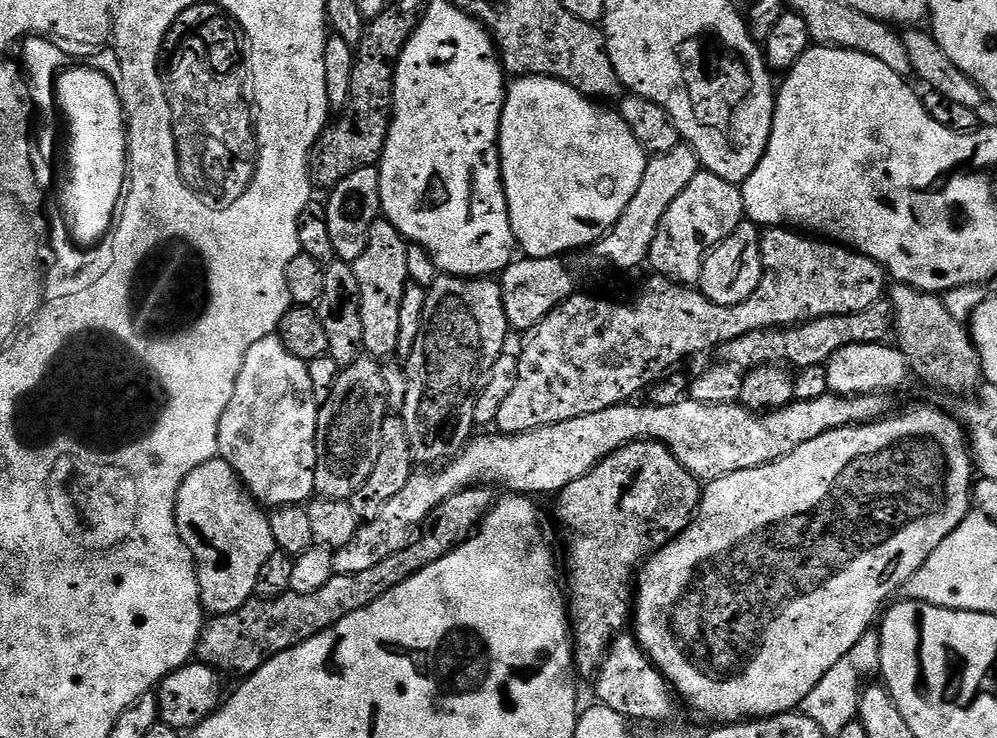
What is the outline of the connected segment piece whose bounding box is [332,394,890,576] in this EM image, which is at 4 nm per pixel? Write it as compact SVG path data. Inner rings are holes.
M829 394L822 398L814 398L814 402L793 400L784 408L773 408L772 411L757 414L743 404L703 404L691 398L679 400L674 406L658 406L651 402L629 402L615 404L612 408L598 410L594 414L582 414L582 418L570 418L570 422L558 422L550 426L535 428L517 436L491 434L469 439L468 443L435 470L413 471L410 482L382 506L382 510L370 521L361 523L350 542L332 552L332 570L337 576L342 574L358 574L361 570L370 570L378 566L382 558L390 558L390 554L398 554L413 539L421 522L428 517L446 498L458 494L464 488L477 486L495 486L505 488L508 494L536 494L532 492L549 492L555 494L570 486L578 478L582 478L602 458L606 458L614 450L632 444L635 440L657 440L664 444L682 462L682 466L691 476L701 482L717 480L719 476L734 474L738 470L754 470L763 464L772 464L782 459L786 454L798 450L802 442L810 442L810 438L818 438L818 434L826 434L835 428L850 428L854 424L868 424L871 420L879 420L889 415L890 408L883 395L870 396L838 396Z

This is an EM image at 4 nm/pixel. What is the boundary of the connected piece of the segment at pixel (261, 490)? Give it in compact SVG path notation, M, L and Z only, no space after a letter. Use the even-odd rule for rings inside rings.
M273 334L254 342L250 350L246 350L246 358L242 362L242 370L238 370L238 378L234 382L234 394L230 394L230 402L222 414L222 422L218 426L218 446L220 447L219 459L227 462L240 476L244 487L252 494L253 500L261 505L273 508L290 508L293 506L304 506L313 499L316 487L314 486L314 466L316 465L316 410L318 400L315 400L314 389L309 382L309 374L305 361L290 354L286 346L281 342L279 335Z

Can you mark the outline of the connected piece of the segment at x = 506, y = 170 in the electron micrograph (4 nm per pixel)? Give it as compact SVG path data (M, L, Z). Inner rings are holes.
M521 76L507 85L500 119L500 173L510 214L512 233L525 257L551 260L571 248L595 245L611 230L622 210L634 198L650 159L638 138L624 124L619 111L603 108L564 80L549 76Z

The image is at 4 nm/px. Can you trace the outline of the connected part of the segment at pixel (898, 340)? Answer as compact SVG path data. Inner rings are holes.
M896 282L887 289L886 300L892 306L895 347L899 348L906 358L908 371L913 377L917 376L922 383L929 384L932 388L941 388L944 392L968 392L976 383L981 383L980 361L972 344L972 337L966 331L965 325L956 321L946 310L943 299L939 295Z

